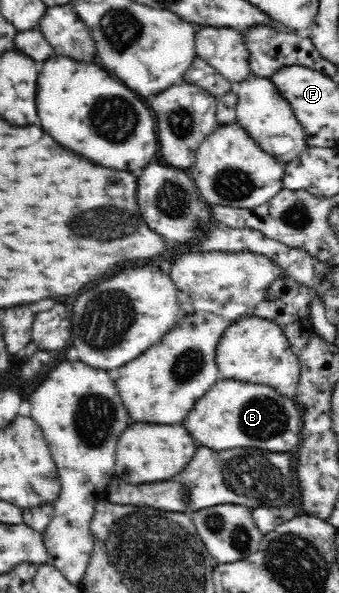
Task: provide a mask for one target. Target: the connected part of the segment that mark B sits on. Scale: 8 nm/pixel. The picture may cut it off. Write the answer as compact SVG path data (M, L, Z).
M221 379L195 404L183 426L201 446L211 450L253 447L271 452L296 450L301 442L302 410L296 400L287 399L279 391L265 384Z

